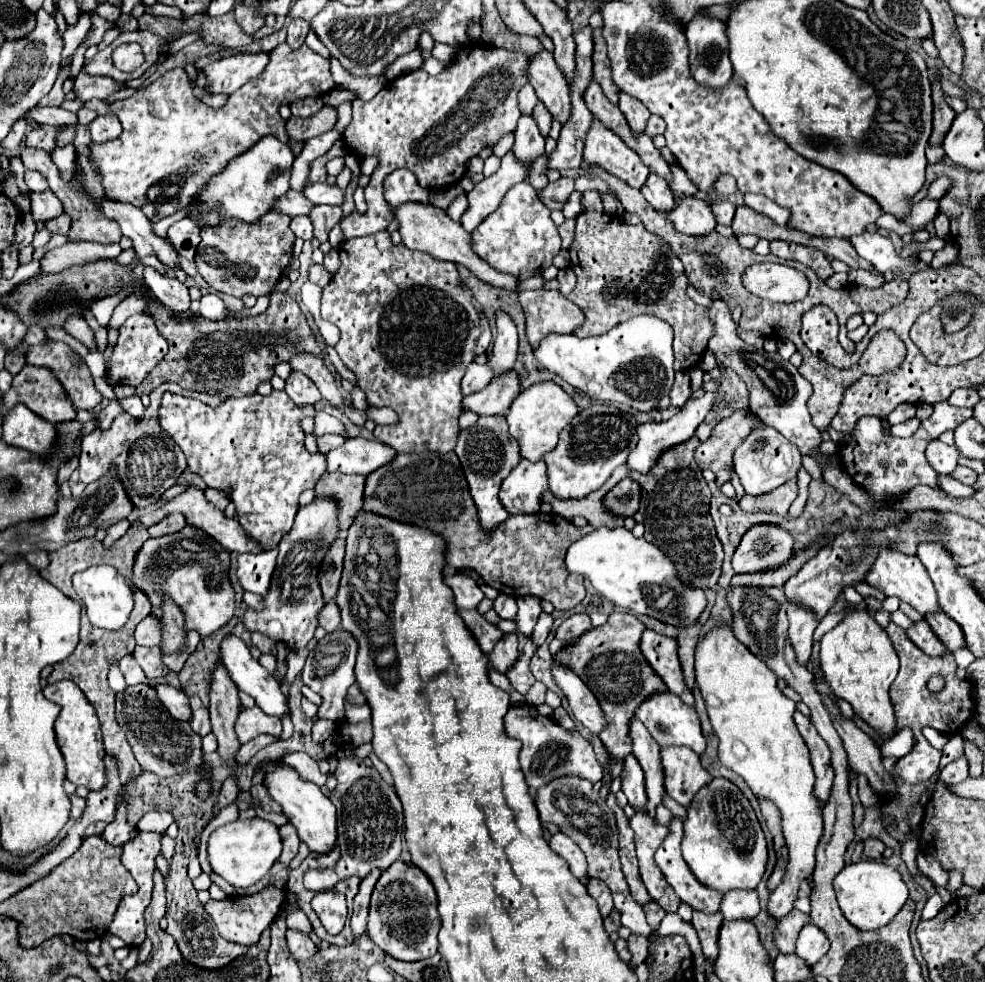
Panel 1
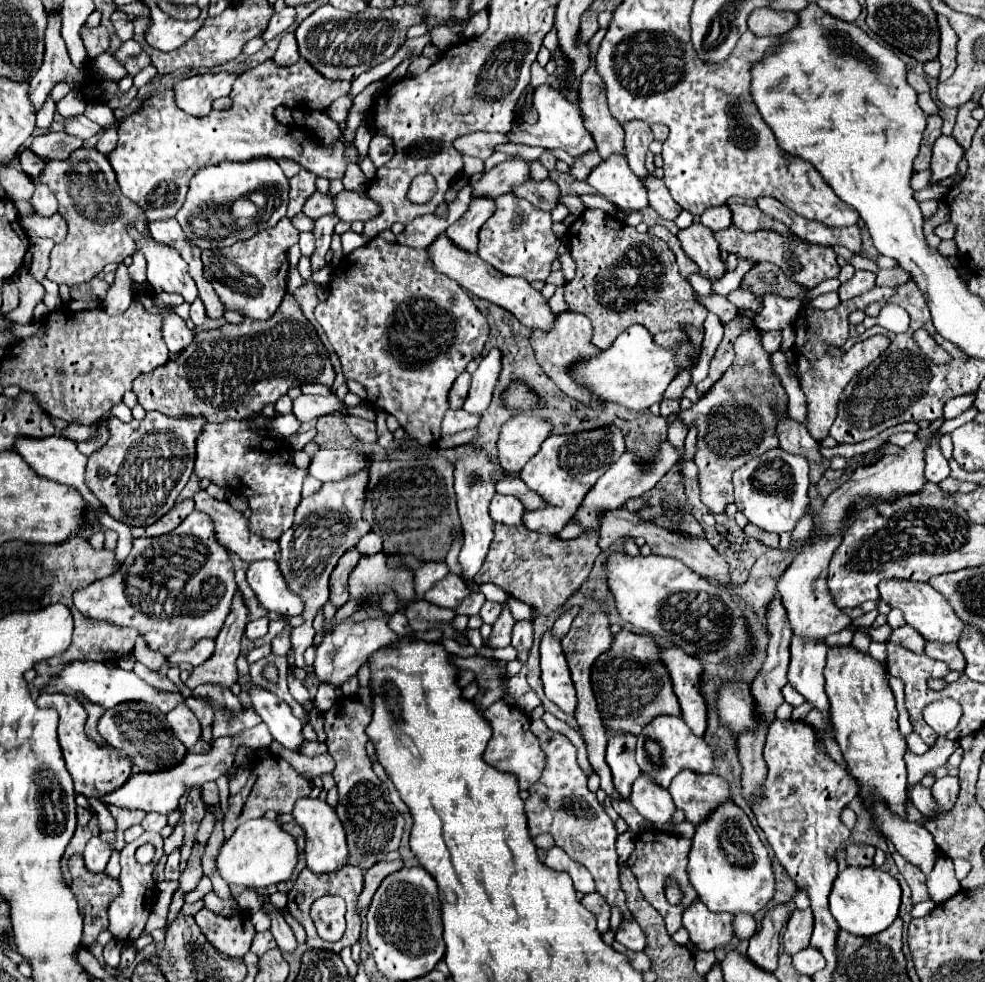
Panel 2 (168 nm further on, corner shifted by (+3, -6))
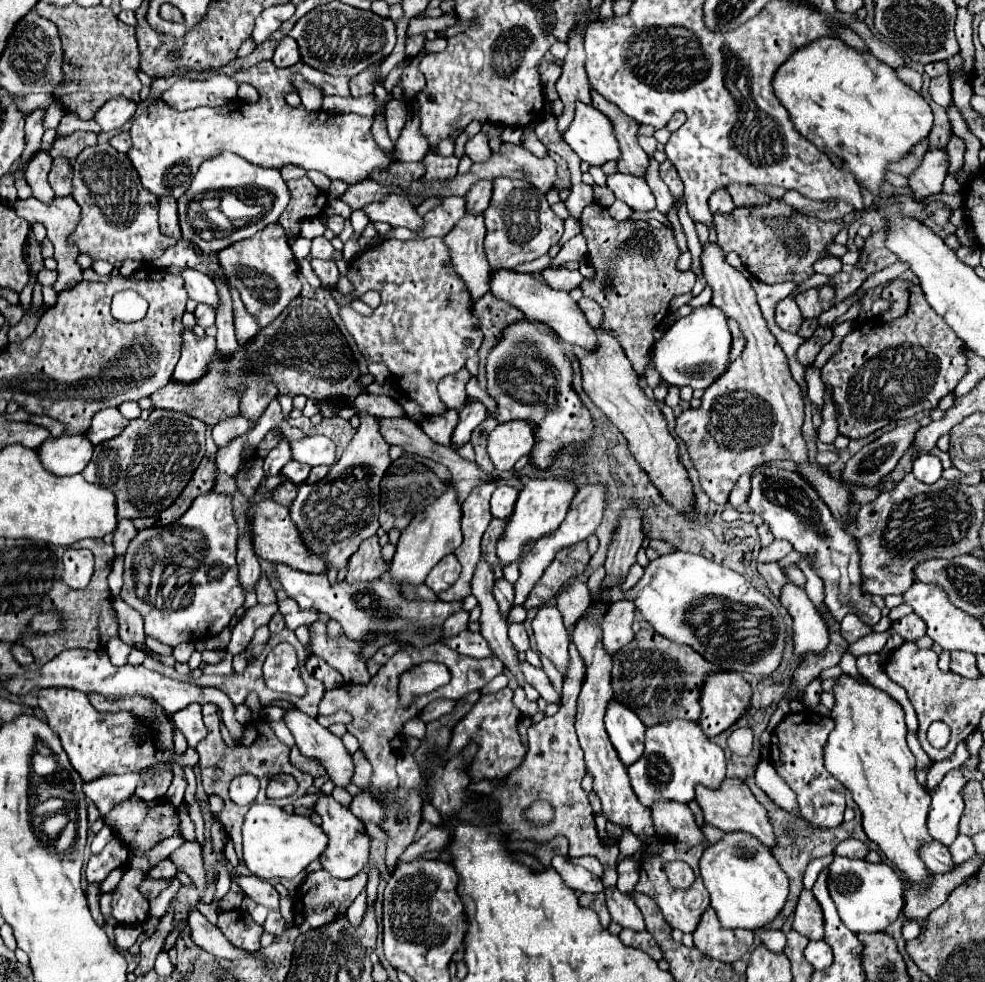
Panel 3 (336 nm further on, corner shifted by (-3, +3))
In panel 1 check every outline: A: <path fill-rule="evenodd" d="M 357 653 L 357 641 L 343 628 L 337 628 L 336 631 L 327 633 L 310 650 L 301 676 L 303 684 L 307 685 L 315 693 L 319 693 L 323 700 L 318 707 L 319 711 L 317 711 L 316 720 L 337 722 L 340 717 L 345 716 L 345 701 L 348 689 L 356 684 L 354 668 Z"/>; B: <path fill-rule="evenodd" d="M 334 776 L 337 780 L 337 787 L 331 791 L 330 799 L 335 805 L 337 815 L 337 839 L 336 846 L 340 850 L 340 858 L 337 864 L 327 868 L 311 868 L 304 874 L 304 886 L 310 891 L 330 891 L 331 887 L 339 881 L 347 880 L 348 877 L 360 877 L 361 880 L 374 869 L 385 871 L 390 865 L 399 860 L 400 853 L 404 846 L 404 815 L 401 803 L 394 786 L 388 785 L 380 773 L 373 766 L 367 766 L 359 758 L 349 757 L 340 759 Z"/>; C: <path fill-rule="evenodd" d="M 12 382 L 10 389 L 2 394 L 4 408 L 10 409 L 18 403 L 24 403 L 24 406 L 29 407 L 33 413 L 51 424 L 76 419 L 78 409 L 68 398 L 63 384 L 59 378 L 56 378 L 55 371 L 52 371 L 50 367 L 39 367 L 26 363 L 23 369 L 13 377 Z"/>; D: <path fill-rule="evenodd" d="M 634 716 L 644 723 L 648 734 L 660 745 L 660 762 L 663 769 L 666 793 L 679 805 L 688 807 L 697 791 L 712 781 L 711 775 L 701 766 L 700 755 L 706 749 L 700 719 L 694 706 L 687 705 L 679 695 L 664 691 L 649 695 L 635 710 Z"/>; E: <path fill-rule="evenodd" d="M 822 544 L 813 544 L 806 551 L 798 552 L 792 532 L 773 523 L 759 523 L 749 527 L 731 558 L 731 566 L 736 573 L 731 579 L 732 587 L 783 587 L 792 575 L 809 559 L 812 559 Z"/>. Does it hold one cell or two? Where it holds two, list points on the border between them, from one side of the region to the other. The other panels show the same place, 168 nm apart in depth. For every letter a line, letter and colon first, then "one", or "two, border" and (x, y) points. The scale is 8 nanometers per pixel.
A: one
B: one
C: one
D: two, border (660, 748), (668, 745), (683, 745), (688, 746), (699, 755)
E: two, border (797, 551), (780, 566), (758, 572), (736, 574)

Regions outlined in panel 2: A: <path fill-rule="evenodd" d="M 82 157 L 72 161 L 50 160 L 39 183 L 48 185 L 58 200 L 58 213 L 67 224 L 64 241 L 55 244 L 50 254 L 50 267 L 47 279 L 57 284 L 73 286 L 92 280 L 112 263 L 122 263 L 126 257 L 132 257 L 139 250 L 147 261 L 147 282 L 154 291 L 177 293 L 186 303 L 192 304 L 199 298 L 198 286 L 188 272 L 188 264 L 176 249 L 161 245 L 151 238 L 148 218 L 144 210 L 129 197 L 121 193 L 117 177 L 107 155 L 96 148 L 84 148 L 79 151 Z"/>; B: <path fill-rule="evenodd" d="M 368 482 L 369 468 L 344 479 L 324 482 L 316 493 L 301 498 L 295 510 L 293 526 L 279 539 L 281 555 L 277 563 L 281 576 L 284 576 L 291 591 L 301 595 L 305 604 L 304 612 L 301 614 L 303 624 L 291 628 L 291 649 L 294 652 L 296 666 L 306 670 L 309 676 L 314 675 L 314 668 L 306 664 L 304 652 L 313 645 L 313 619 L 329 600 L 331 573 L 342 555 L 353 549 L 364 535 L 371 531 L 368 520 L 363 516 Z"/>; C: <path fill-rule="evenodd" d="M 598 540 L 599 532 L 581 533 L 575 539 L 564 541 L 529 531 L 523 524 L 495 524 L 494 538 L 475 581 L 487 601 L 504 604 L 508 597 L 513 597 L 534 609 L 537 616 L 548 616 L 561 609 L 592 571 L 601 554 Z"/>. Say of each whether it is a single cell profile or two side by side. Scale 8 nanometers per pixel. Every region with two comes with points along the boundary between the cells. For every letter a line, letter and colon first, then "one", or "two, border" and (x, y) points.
A: two, border (149, 235), (143, 234), (132, 225), (127, 229), (128, 235), (135, 242), (138, 249)
B: one
C: two, border (480, 585), (485, 582), (492, 582), (500, 586), (510, 596)

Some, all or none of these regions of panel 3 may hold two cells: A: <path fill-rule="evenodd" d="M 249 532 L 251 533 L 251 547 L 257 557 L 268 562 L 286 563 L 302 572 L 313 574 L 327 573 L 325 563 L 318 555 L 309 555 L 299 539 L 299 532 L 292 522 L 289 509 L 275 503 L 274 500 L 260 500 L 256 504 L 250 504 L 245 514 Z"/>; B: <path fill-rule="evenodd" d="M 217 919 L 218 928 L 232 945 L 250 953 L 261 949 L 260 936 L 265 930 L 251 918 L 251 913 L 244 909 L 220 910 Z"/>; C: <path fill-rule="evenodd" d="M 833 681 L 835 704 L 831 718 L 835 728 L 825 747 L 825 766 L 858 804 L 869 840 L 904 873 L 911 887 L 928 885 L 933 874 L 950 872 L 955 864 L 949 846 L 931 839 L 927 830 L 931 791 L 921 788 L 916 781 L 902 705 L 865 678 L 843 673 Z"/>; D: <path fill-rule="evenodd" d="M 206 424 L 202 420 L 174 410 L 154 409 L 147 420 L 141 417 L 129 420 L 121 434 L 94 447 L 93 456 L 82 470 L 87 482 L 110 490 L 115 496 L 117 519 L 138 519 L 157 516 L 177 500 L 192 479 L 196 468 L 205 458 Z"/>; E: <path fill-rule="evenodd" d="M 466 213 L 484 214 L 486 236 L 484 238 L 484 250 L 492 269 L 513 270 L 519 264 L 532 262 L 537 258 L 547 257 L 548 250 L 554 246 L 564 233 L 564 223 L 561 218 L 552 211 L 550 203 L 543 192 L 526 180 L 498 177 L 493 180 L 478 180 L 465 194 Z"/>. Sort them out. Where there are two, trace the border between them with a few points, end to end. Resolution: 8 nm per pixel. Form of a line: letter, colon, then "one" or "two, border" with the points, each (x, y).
A: one
B: one
C: two, border (931, 839), (918, 849), (918, 854), (932, 875)
D: one
E: two, border (493, 180), (491, 198), (484, 212)

